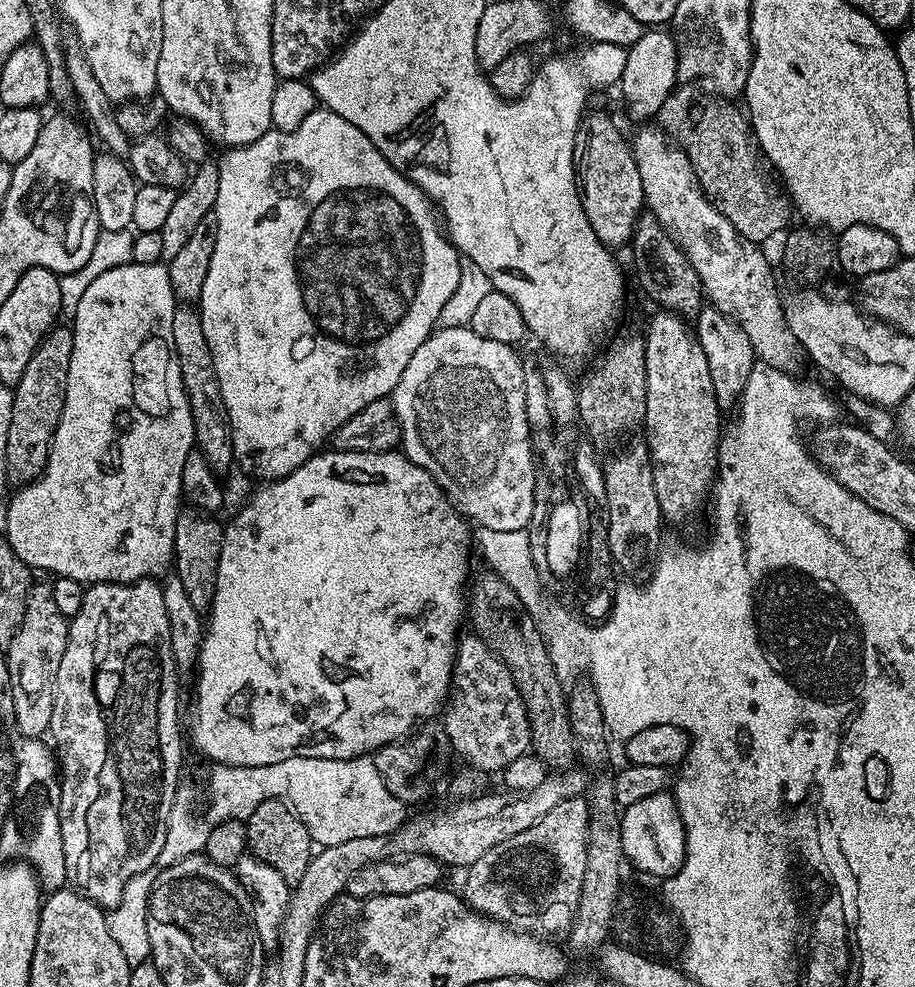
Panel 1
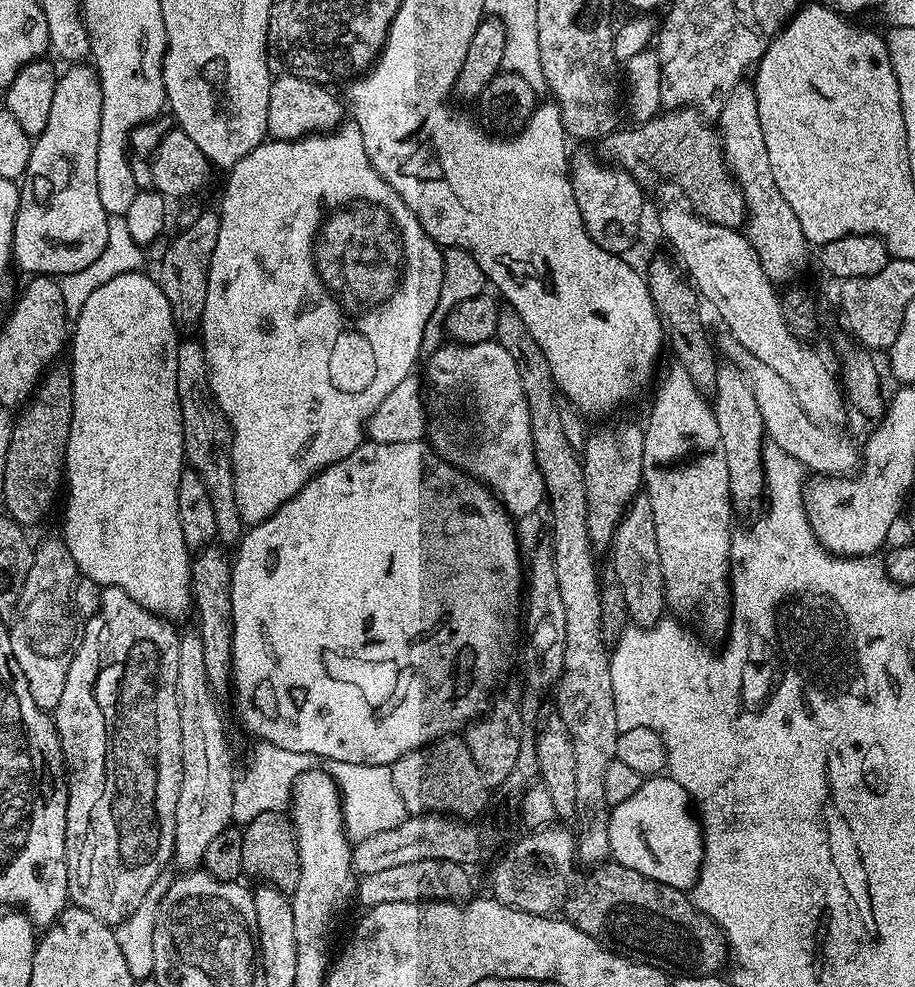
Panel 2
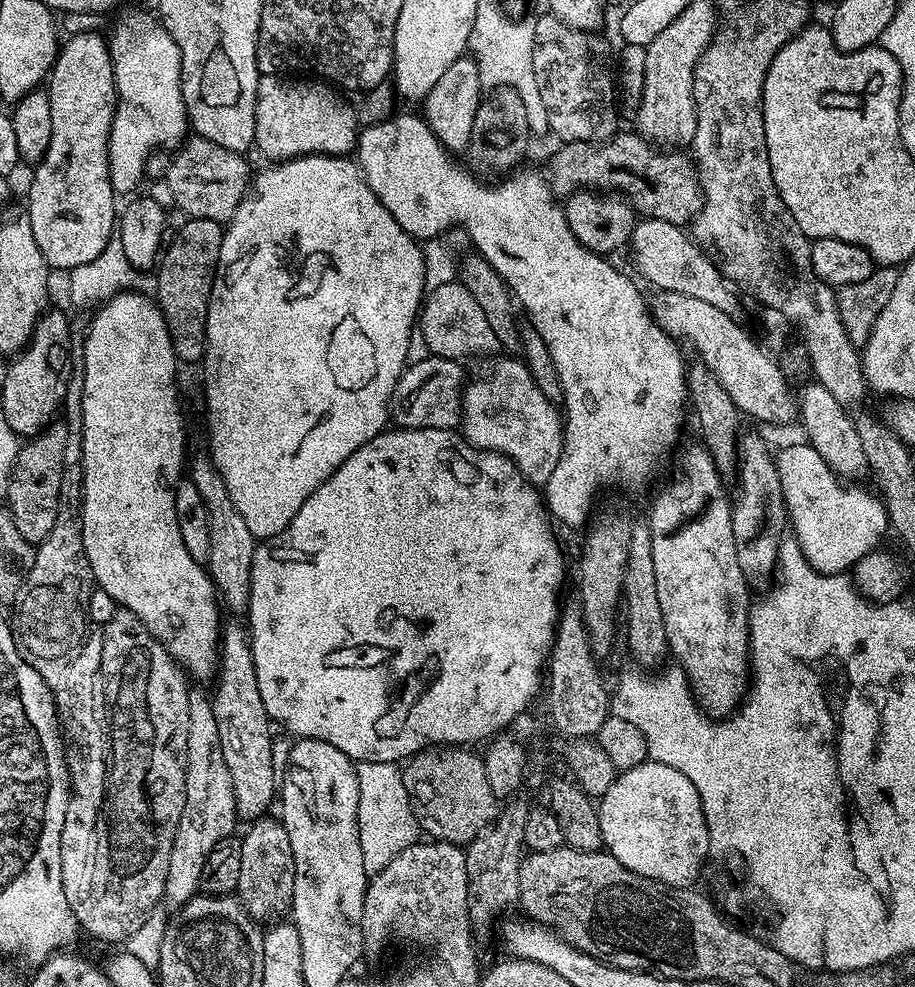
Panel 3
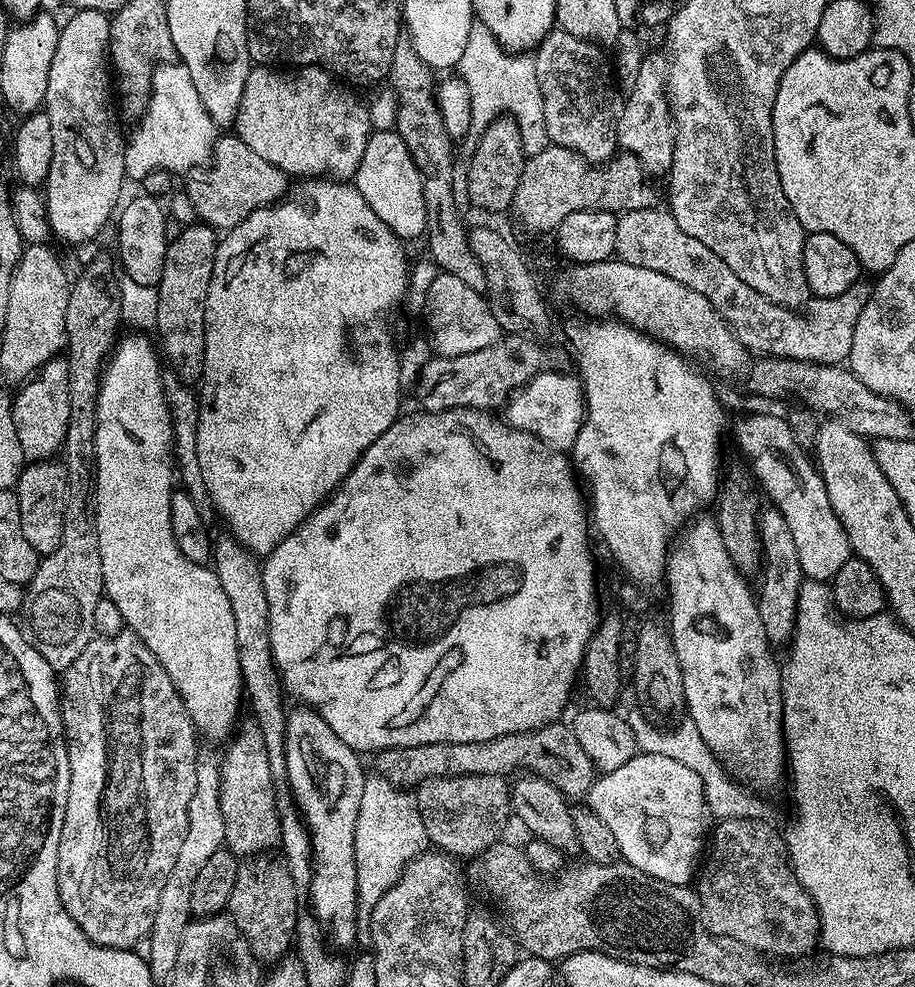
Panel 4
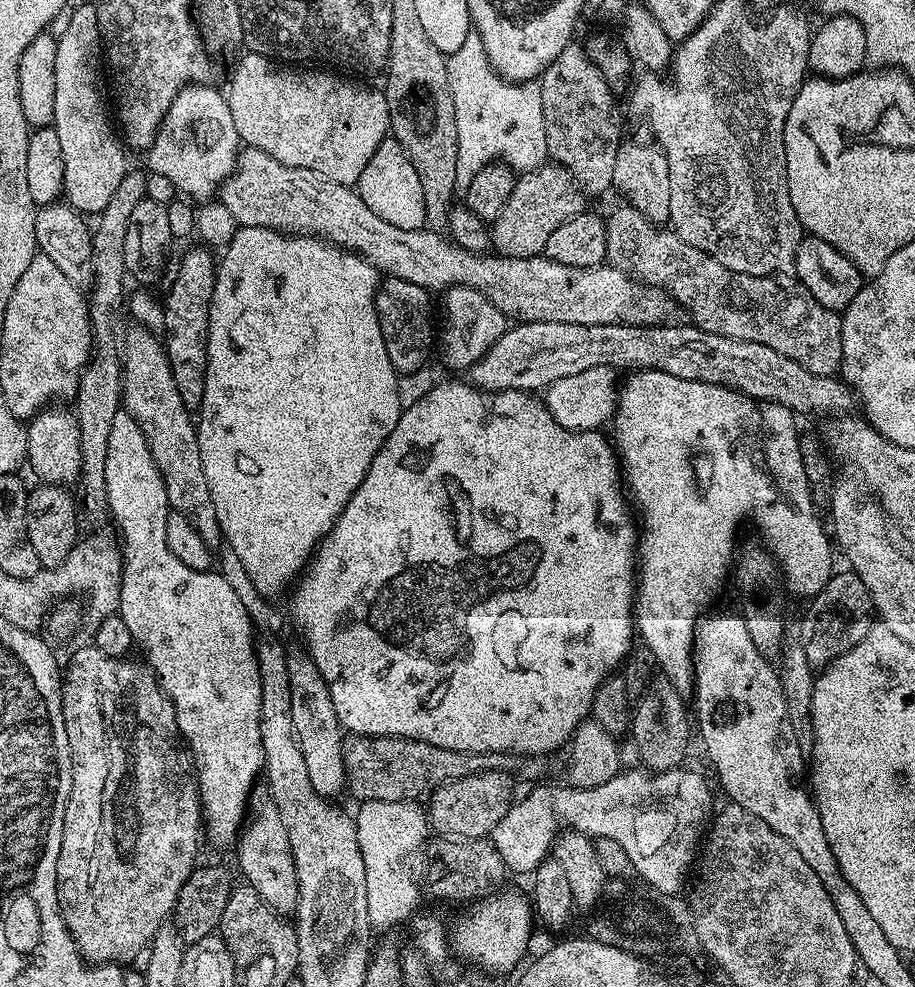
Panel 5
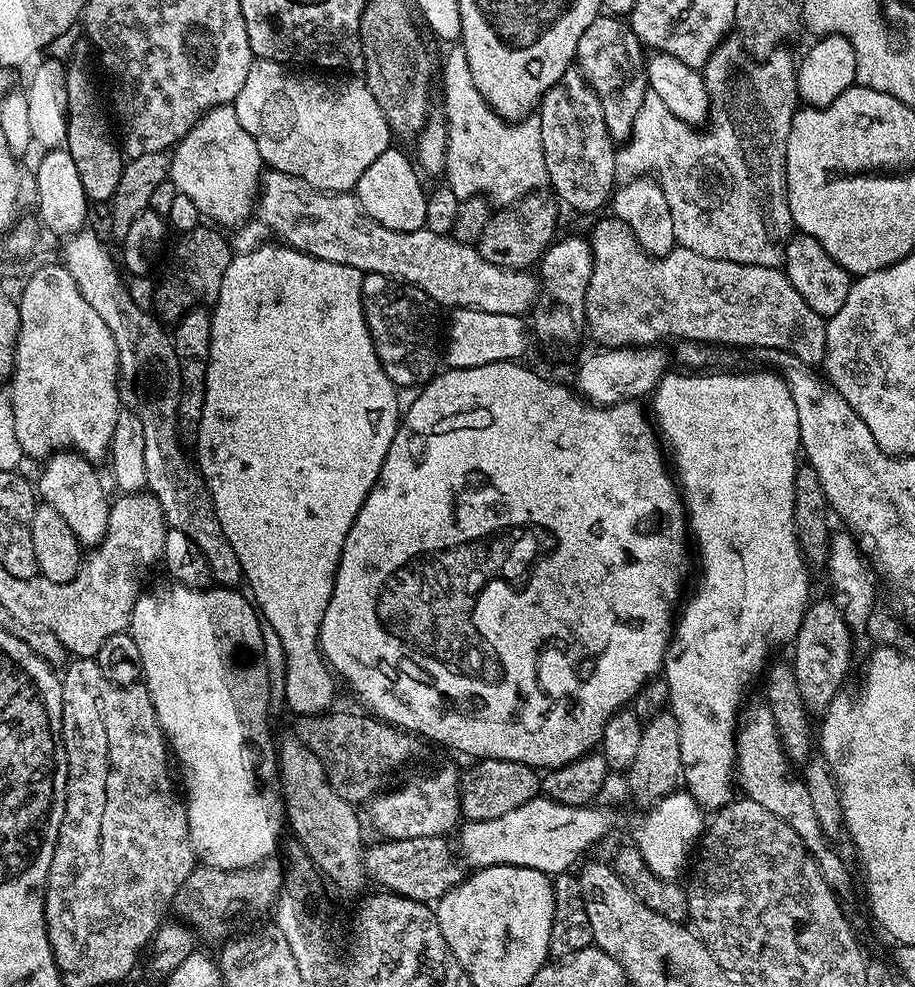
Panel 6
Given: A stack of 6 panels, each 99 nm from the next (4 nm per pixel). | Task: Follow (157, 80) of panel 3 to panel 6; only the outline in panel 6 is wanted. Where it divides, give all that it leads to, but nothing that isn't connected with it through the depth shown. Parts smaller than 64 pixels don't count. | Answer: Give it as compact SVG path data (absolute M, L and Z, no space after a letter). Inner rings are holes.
M232 104L211 108L170 152L170 178L177 192L194 201L201 217L209 216L220 226L239 226L253 215L264 167L254 138L242 130Z

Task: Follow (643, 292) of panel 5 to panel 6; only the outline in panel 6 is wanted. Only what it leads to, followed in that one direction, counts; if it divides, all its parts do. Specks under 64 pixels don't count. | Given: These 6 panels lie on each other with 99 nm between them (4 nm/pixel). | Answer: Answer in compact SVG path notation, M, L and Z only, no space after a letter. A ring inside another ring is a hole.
M271 170L263 173L258 193L258 220L268 226L270 232L287 247L297 248L299 252L305 252L315 260L338 262L342 266L354 266L365 274L373 272L403 280L405 284L412 284L425 292L433 304L441 309L473 308L486 310L486 314L524 316L531 313L532 306L536 302L538 280L531 271L494 266L494 262L486 262L486 258L482 258L479 247L453 240L451 235L434 234L426 227L413 232L390 230L382 226L382 222L374 222L370 214L360 209L360 203L356 201L355 195L347 192L319 192L300 176Z

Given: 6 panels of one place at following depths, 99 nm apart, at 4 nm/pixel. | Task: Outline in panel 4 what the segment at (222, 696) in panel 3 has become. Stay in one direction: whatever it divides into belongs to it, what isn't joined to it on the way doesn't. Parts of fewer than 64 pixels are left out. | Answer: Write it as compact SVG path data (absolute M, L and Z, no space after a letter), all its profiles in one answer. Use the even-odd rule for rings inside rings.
M255 722L241 723L227 741L228 749L220 761L220 805L224 823L224 842L237 858L252 858L280 842L280 815L276 809L276 783L270 774L270 758L266 754L266 738Z

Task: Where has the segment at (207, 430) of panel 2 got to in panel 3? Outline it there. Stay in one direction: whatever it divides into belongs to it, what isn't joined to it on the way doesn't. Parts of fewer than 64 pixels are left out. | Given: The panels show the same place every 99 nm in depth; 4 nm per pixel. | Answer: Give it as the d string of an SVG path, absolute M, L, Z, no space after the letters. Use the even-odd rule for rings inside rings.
M201 450L196 457L191 457L190 478L194 486L198 486L198 494L202 494L202 503L206 506L206 522L210 528L210 554L208 555L207 570L212 577L213 584L223 607L232 612L243 613L248 606L250 598L250 570L258 538L250 534L242 514L238 514L238 506L230 498L230 492L226 490L226 482L222 482L222 474L214 466L211 455Z

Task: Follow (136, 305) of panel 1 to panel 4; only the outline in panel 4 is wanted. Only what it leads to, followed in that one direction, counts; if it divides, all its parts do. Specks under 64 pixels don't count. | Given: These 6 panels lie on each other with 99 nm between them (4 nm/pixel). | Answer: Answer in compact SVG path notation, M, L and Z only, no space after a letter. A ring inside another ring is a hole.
M144 334L121 335L117 339L112 355L108 357L103 372L100 373L100 389L96 395L96 479L94 481L94 519L96 522L96 537L98 538L98 554L102 558L102 578L104 579L104 596L122 610L127 631L136 637L162 662L166 674L170 674L170 682L178 690L182 702L186 706L186 714L190 714L192 725L205 741L227 741L237 727L240 716L240 700L245 699L244 679L238 666L238 638L234 630L234 610L230 610L230 601L222 590L222 582L218 582L215 571L208 564L190 562L182 550L178 550L178 542L174 542L174 530L170 526L170 498L174 491L174 457L173 430L171 410L168 409L167 398L164 397L162 362L158 357L155 343L148 341Z

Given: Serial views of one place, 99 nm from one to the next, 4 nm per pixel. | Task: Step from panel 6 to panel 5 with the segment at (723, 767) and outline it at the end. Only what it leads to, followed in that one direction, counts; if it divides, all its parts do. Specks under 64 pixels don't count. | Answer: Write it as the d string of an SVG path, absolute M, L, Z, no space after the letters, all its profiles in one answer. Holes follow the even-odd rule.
M636 370L633 371L629 376L632 377L630 377L629 380L625 382L625 384L623 381L622 387L619 389L618 392L616 409L610 421L610 429L612 428L612 432L610 431L610 436L611 439L614 441L614 447L616 449L616 454L620 462L620 467L622 469L622 480L623 483L626 485L627 495L630 497L631 503L634 505L635 511L638 513L638 524L640 527L638 532L638 583L636 586L636 599L634 601L634 626L635 629L638 631L639 639L640 636L642 639L644 639L641 640L643 647L649 648L649 650L652 652L652 658L656 661L657 669L659 669L659 671L662 673L663 676L667 678L667 680L672 681L672 684L681 694L688 694L691 693L694 687L694 641L697 639L698 636L698 617L701 615L701 613L705 611L705 609L703 610L703 608L711 602L712 595L714 595L715 592L723 586L724 579L726 579L727 576L729 579L730 569L733 567L734 557L737 555L738 552L738 543L736 544L736 531L739 530L740 523L742 523L743 520L747 518L747 516L749 516L749 518L752 519L754 523L756 523L756 528L758 531L760 531L761 536L759 536L759 539L762 541L764 547L772 553L772 557L776 560L779 571L782 573L782 580L783 583L786 585L787 591L789 593L791 593L790 591L797 592L798 595L804 596L803 598L811 598L815 596L817 592L820 592L822 590L822 586L826 586L826 582L830 582L830 578L832 577L832 573L834 571L834 565L832 565L832 552L834 556L834 544L833 541L830 539L829 529L826 527L825 521L824 524L822 521L820 521L819 514L821 513L818 511L818 507L811 498L811 488L806 480L806 473L802 468L802 457L799 453L799 440L801 433L798 431L798 429L796 430L797 417L791 412L789 408L787 408L786 406L782 406L781 404L775 404L774 402L770 402L769 400L755 400L754 398L747 396L746 394L730 390L726 386L718 386L717 384L711 384L710 382L690 382L686 378L674 378L674 374L666 374L665 372Z

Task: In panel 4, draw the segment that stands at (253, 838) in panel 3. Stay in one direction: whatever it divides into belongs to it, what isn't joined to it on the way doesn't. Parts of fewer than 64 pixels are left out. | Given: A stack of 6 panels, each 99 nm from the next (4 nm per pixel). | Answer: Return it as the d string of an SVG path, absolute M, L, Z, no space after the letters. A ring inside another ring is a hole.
M260 854L241 863L226 909L227 915L236 923L238 930L244 933L250 950L260 962L265 962L264 960L275 962L289 955L294 944L298 919L298 911L296 912L298 892L296 883L292 881L292 875L288 873L288 865L279 859L271 860L268 856L271 855Z

